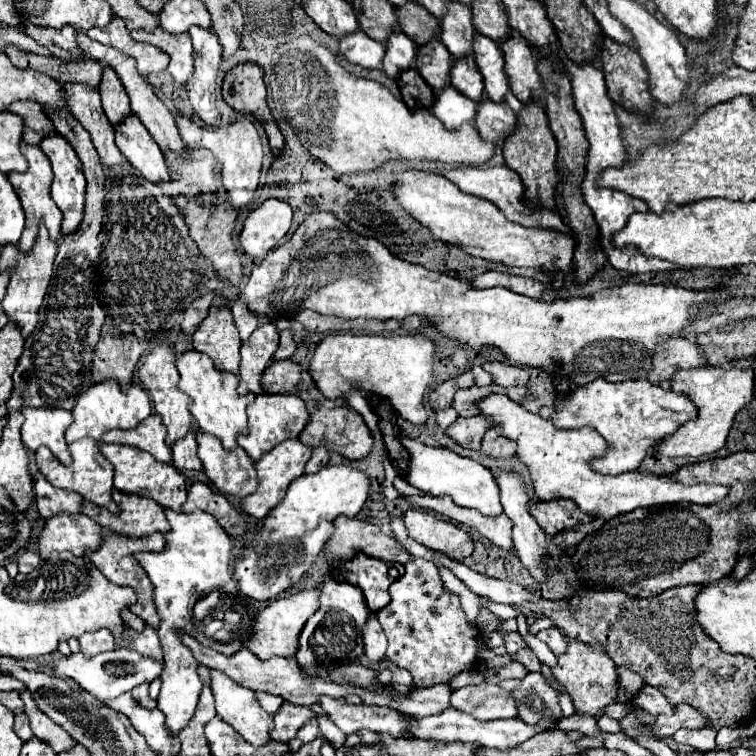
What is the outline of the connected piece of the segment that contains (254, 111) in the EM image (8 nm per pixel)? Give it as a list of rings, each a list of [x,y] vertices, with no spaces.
[[[251,63],[235,67],[227,73],[223,81],[223,97],[229,107],[233,107],[239,113],[253,115],[265,127],[271,151],[275,157],[279,157],[285,149],[285,137],[267,107],[263,71]]]

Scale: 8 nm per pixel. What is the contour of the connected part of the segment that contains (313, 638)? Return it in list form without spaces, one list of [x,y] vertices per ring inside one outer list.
[[[329,575],[321,583],[321,589],[321,607],[305,623],[299,635],[299,649],[295,653],[299,669],[307,679],[315,679],[323,671],[355,663],[363,655],[363,627],[371,615],[361,589],[335,581]]]

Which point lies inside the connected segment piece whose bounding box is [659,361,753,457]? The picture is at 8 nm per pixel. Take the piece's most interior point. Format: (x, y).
(719, 394)

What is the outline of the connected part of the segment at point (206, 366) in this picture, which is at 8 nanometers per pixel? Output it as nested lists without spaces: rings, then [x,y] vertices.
[[[195,349],[185,351],[177,359],[177,369],[179,369],[179,375],[181,375],[179,389],[183,393],[187,393],[191,397],[191,401],[193,401],[191,403],[191,413],[193,413],[199,429],[203,433],[209,433],[209,435],[219,437],[221,443],[223,443],[223,447],[227,451],[237,449],[237,435],[249,431],[247,429],[245,409],[255,399],[255,395],[251,395],[251,393],[239,395],[237,393],[239,379],[235,375],[229,375],[229,373],[219,373],[213,367],[213,361],[207,355],[195,351]]]

